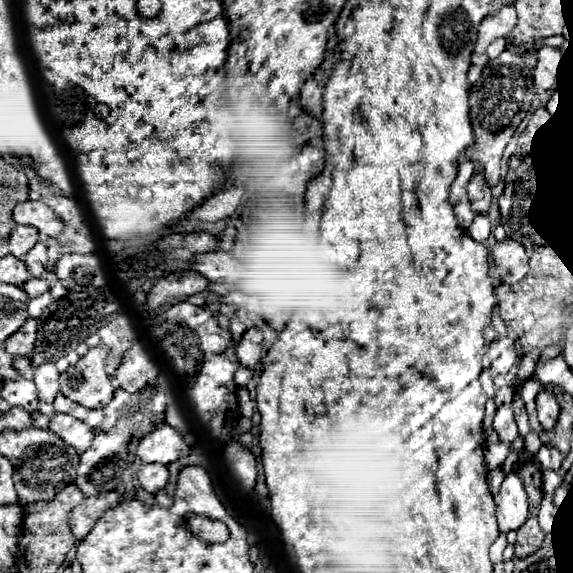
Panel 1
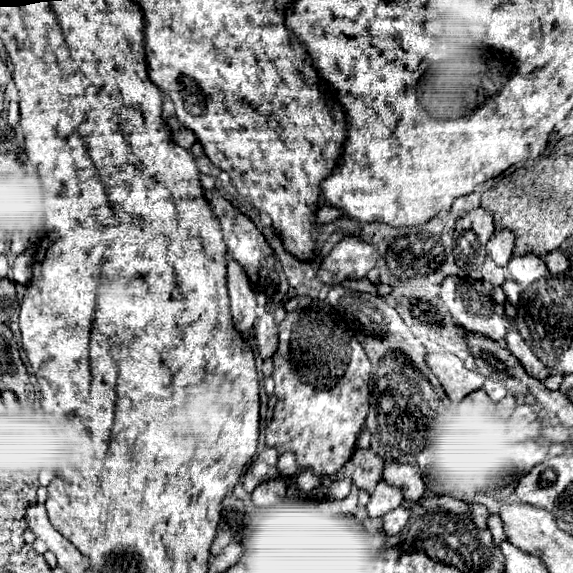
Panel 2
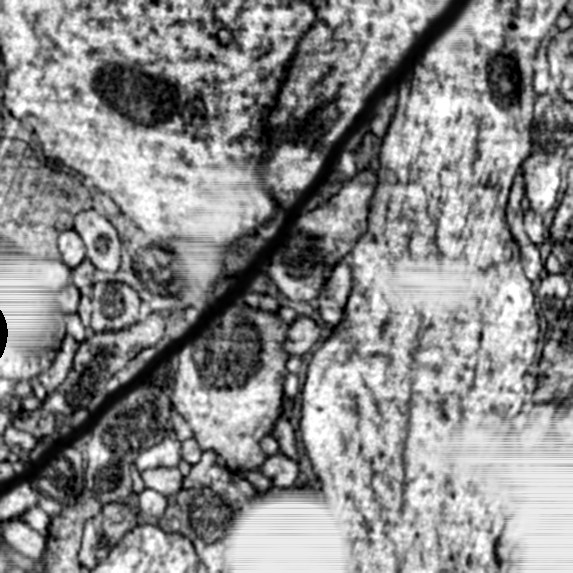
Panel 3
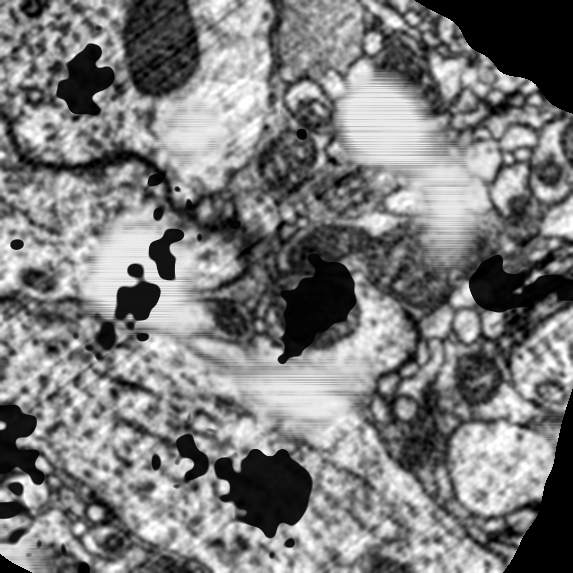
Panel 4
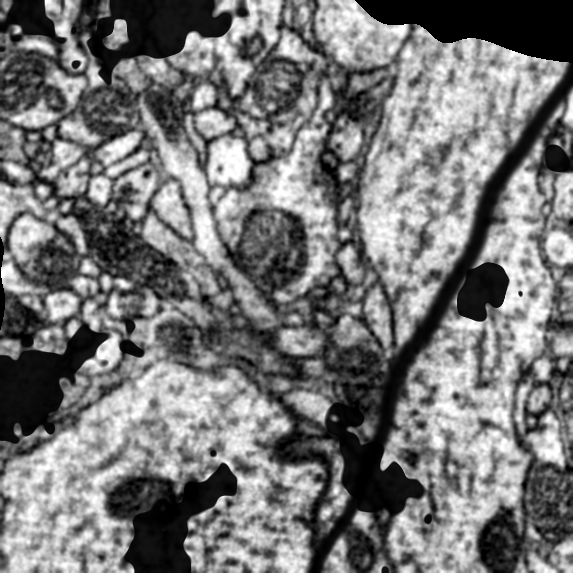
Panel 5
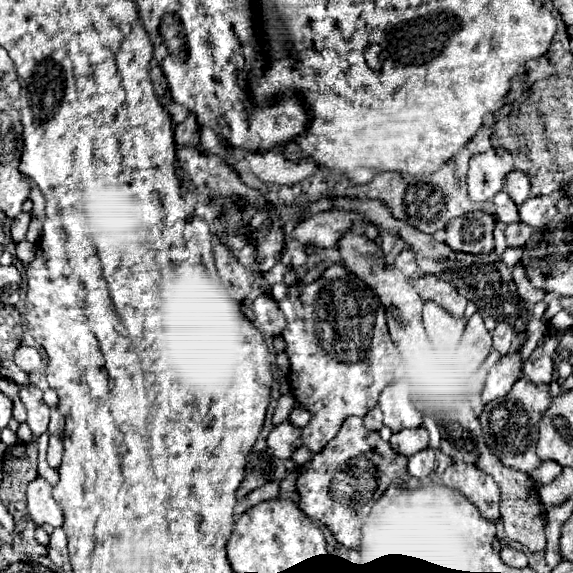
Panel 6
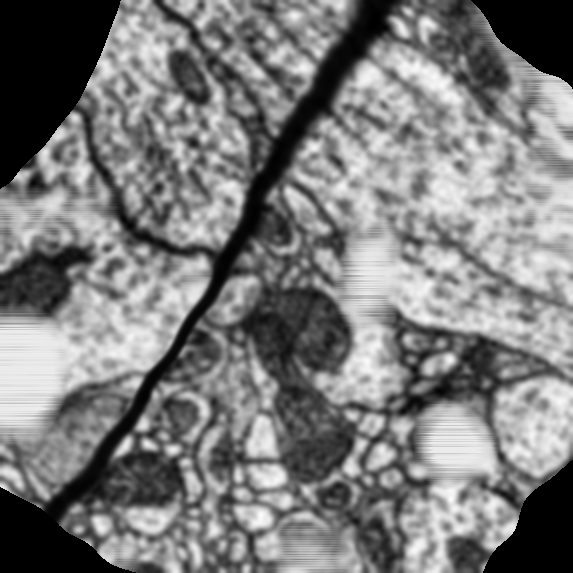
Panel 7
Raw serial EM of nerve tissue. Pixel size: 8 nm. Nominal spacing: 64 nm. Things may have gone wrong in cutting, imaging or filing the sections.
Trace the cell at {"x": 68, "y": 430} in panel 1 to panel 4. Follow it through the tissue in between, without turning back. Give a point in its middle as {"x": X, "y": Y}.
{"x": 483, "y": 157}

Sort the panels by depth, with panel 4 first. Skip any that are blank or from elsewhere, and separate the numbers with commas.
4, 2, 7, 3, 6, 5, 1

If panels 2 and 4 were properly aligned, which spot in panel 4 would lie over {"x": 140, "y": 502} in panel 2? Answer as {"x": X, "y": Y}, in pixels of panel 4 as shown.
{"x": 349, "y": 544}

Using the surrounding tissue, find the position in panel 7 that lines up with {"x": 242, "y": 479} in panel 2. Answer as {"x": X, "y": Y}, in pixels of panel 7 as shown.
{"x": 447, "y": 336}

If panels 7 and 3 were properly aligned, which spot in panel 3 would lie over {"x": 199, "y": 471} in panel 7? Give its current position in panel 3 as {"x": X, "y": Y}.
{"x": 71, "y": 366}

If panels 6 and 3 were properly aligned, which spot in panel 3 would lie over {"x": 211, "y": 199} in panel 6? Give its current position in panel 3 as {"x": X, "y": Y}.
{"x": 349, "y": 220}

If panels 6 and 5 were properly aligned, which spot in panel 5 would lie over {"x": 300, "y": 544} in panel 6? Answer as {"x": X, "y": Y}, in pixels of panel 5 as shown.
{"x": 335, "y": 23}

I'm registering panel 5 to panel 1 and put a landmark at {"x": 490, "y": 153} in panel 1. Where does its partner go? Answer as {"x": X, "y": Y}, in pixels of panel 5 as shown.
{"x": 547, "y": 445}

